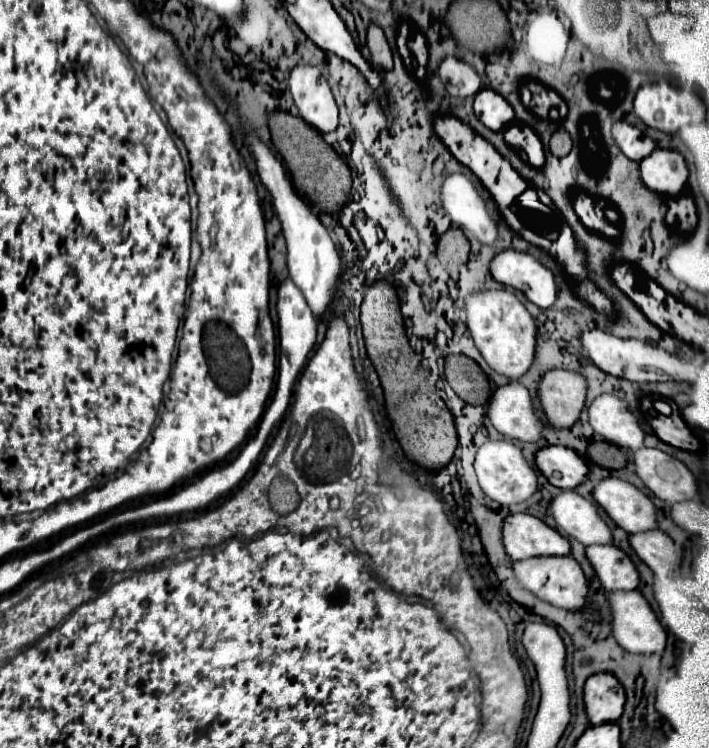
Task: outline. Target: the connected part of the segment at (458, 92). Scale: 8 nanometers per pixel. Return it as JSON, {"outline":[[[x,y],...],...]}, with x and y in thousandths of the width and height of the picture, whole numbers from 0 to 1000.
{"outline":[[[633,75],[622,83],[619,102],[636,128],[661,131],[678,120],[678,107],[676,107],[673,96],[661,86],[656,86],[639,75]]]}

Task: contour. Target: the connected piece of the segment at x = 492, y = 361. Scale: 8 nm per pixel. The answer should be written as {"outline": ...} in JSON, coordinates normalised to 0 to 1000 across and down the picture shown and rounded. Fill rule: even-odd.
{"outline":[[[707,385],[707,388],[676,388],[659,396],[656,401],[659,417],[659,439],[670,455],[673,468],[684,479],[684,484],[701,497],[721,508],[735,505],[755,476],[755,430],[743,412],[732,404],[732,398]]]}

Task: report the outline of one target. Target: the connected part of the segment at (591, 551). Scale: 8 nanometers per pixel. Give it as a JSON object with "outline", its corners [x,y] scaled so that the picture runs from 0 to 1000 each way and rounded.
{"outline":[[[828,730],[828,746],[853,789],[896,789],[901,765],[870,730]]]}

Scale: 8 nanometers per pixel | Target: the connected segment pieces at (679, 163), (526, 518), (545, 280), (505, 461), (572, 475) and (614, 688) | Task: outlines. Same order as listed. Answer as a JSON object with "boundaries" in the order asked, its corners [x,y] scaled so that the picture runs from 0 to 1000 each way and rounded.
{"boundaries":[[[[927,198],[901,222],[910,249],[927,259],[955,262],[972,235],[963,209],[952,201]]],[[[726,684],[709,693],[709,727],[721,749],[803,741],[803,725],[766,695],[743,684]]],[[[718,332],[698,340],[693,348],[693,366],[701,377],[735,388],[752,406],[769,406],[763,412],[774,412],[783,404],[786,380],[777,361],[743,337]]],[[[718,588],[684,591],[670,610],[670,631],[681,658],[704,674],[732,674],[757,655],[757,636],[738,612],[735,602]]],[[[800,596],[760,599],[755,607],[755,620],[780,650],[794,655],[805,655],[819,647],[831,628],[822,610]]],[[[836,901],[825,912],[822,936],[834,968],[870,965],[879,952],[882,925],[865,901]]]]}

